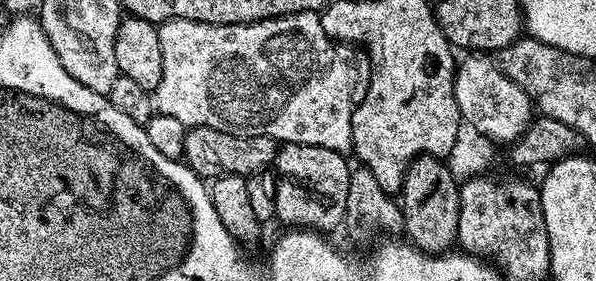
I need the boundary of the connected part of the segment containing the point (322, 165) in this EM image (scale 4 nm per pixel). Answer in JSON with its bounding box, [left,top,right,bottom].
[274,143,352,231]

